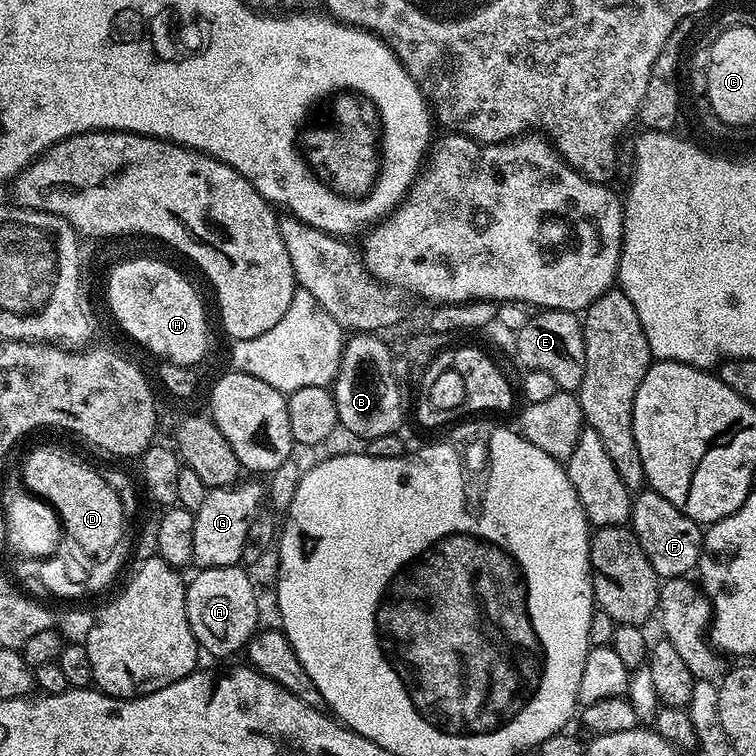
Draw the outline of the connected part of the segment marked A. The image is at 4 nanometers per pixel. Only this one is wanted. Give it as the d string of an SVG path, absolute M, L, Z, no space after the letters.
M231 564L221 568L201 568L195 574L197 576L186 584L186 614L190 630L203 651L205 648L212 656L232 656L239 648L241 651L258 631L256 623L260 620L260 608L256 605L256 588L244 566Z

